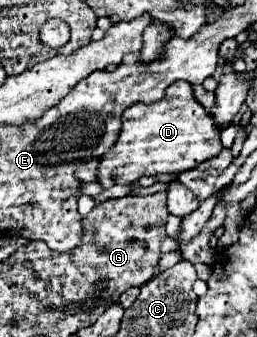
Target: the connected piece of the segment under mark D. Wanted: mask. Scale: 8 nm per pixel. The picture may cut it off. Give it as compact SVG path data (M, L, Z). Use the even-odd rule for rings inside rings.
M175 82L165 90L165 98L155 104L135 104L131 110L123 112L123 126L115 146L101 156L97 168L97 180L103 188L111 188L113 184L135 184L141 176L155 176L161 172L183 172L199 166L201 162L217 156L223 150L219 140L219 130L215 130L215 122L211 122L211 114L195 100L189 82Z

